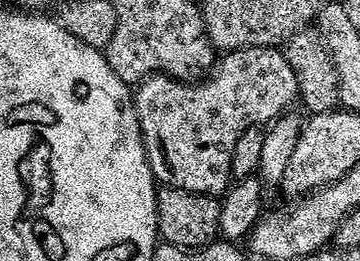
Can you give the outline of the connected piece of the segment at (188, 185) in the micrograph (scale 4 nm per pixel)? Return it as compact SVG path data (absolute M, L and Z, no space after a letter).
M266 46L232 50L224 58L227 59L218 63L214 73L198 84L181 82L167 74L153 74L138 83L133 94L135 111L143 129L143 141L147 144L147 158L151 162L151 171L160 183L176 186L185 192L226 195L233 182L231 165L237 140L241 140L241 136L247 130L263 124L259 122L274 123L280 116L288 113L287 105L293 100L296 101L299 93L297 76L282 49Z

